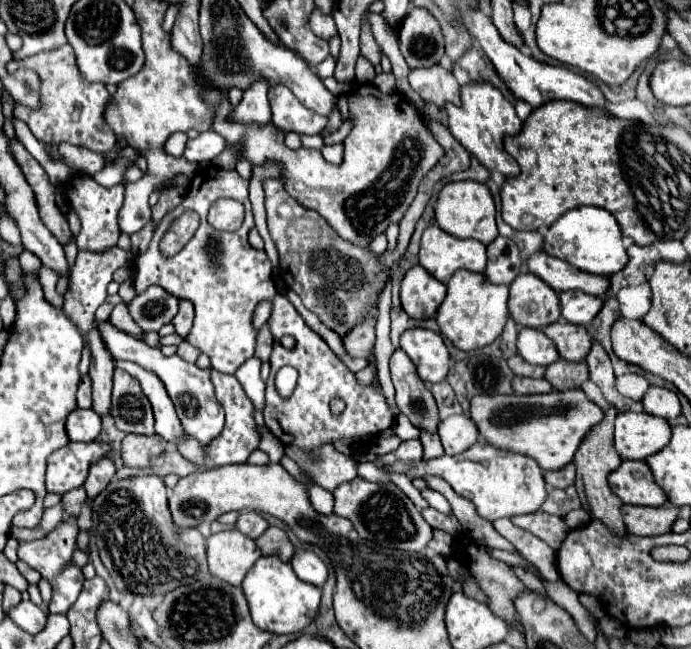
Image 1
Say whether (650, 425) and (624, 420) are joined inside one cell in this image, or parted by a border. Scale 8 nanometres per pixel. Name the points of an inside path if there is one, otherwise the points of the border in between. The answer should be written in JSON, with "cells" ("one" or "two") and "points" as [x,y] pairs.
{"cells":"one","points":[[649,426]]}

